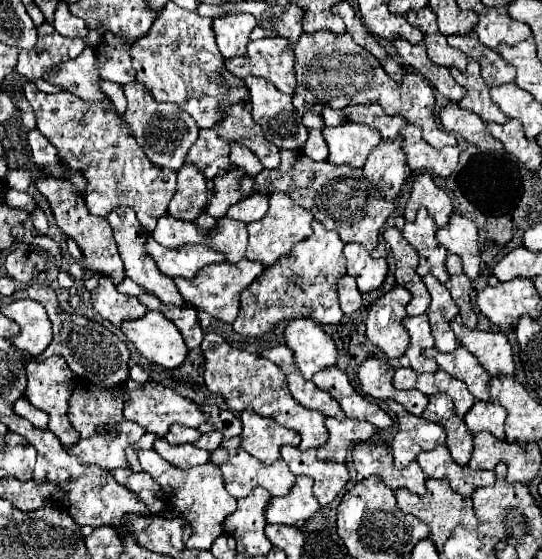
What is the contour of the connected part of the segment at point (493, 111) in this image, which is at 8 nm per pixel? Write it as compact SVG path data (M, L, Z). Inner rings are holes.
M470 61L466 71L450 69L450 73L452 73L456 83L466 87L466 97L458 103L460 107L478 113L482 117L482 121L486 121L486 123L502 125L508 121L508 117L502 113L502 109L492 101L490 87L486 85L486 81L480 75L478 61Z

